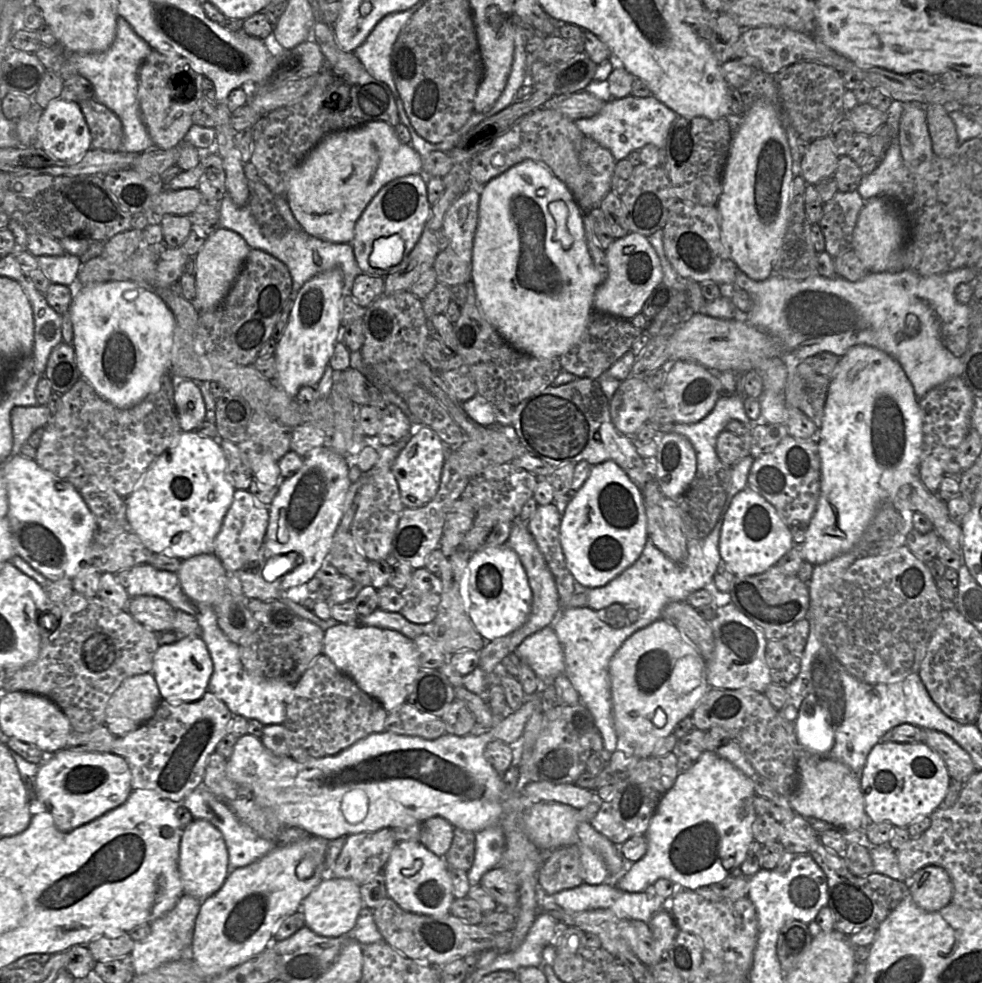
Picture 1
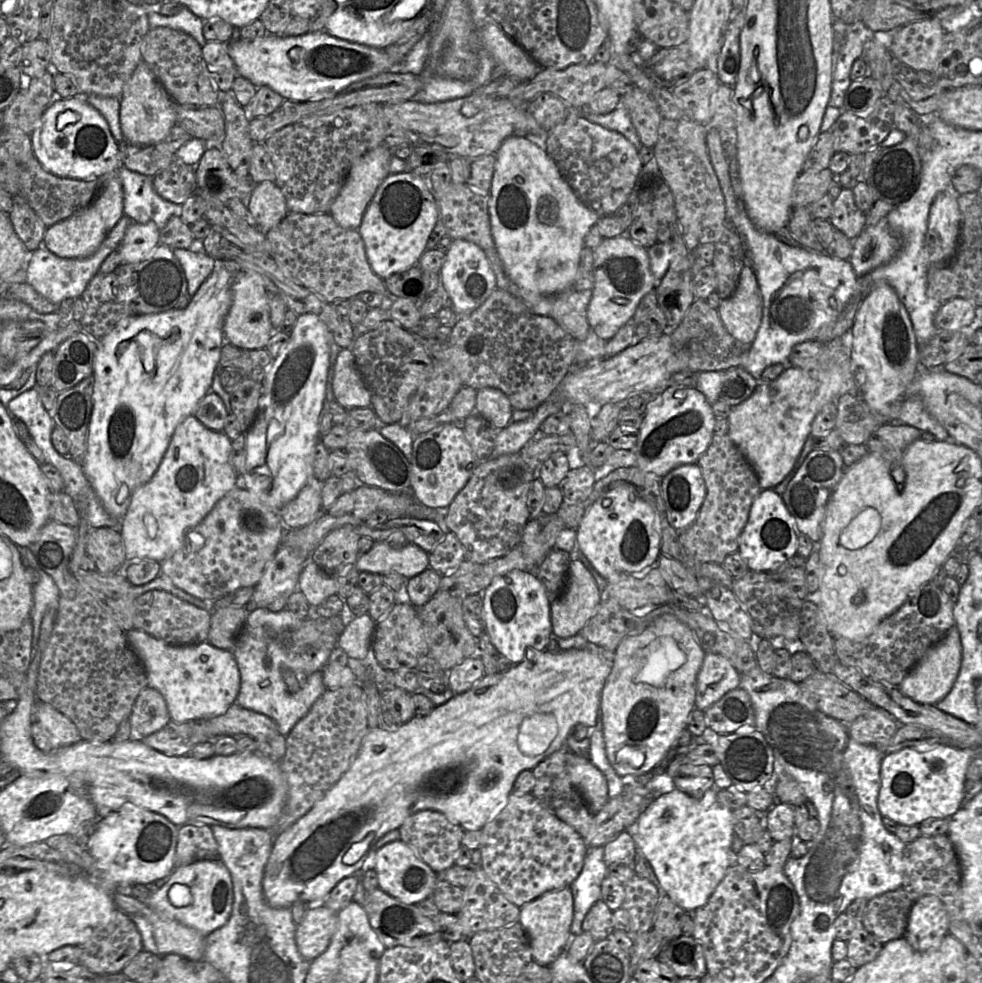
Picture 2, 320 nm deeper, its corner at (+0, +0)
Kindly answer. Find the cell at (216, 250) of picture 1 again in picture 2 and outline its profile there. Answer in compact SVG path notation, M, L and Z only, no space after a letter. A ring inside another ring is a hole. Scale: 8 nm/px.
M251 270L237 272L232 284L232 302L224 319L225 340L237 348L265 349L275 330L270 321L268 292L261 276Z

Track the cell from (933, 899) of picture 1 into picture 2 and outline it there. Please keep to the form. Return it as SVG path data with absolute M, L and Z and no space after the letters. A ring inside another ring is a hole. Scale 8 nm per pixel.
M933 895L923 896L911 907L905 937L917 951L926 952L940 946L949 933L949 915L943 902Z

